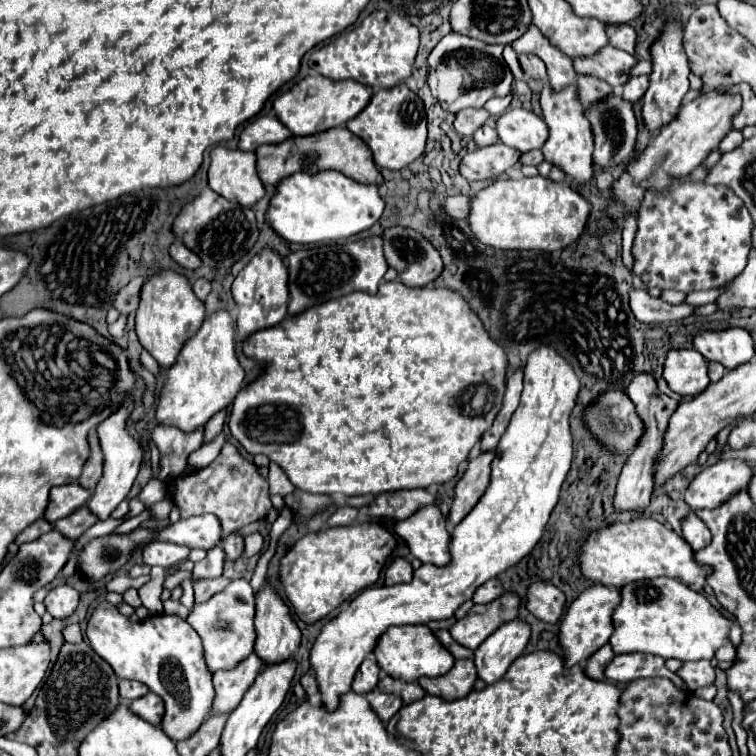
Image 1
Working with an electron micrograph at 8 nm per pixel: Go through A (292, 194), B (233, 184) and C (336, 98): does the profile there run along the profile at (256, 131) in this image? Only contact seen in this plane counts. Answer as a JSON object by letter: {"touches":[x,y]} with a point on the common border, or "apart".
{"A":"apart","B":{"touches":[246,150]},"C":{"touches":[282,123]}}

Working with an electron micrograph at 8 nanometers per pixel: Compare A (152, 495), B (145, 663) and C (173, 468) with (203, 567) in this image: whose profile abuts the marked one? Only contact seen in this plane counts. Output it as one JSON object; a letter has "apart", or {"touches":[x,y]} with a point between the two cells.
{"A":"apart","B":"apart","C":"apart"}

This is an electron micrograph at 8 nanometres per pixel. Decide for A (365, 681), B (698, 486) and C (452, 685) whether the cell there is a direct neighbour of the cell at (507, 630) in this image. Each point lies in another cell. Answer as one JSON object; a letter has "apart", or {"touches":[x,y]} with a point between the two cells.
{"A":"apart","B":"apart","C":{"touches":[474,667]}}

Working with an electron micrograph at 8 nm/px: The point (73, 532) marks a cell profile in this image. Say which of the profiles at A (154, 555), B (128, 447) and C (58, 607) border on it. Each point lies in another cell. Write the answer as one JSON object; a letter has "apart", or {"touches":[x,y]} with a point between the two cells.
{"A":"apart","B":{"touches":[92,512]},"C":"apart"}

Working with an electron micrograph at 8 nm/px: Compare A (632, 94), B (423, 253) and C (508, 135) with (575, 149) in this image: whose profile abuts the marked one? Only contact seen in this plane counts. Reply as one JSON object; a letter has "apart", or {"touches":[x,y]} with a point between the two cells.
{"A":"apart","B":"apart","C":{"touches":[547,130]}}

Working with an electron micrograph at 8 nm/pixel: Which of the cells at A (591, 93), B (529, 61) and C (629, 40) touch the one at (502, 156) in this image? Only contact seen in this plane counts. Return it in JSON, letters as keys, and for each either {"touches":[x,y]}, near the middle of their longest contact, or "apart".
{"A":"apart","B":"apart","C":"apart"}

